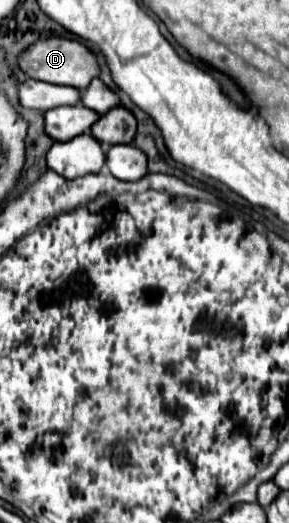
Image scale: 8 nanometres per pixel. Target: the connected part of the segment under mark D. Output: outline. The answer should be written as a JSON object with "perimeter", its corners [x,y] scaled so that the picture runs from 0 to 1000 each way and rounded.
{"perimeter":[[[204,69],[149,73],[149,76],[128,76],[121,84],[93,88],[59,107],[59,122],[100,149],[149,153],[170,161],[204,161],[204,164],[246,164],[266,172],[294,168],[315,157],[315,149],[336,149],[336,141],[343,141],[329,107],[280,80],[239,76],[239,73],[204,73]]]}

